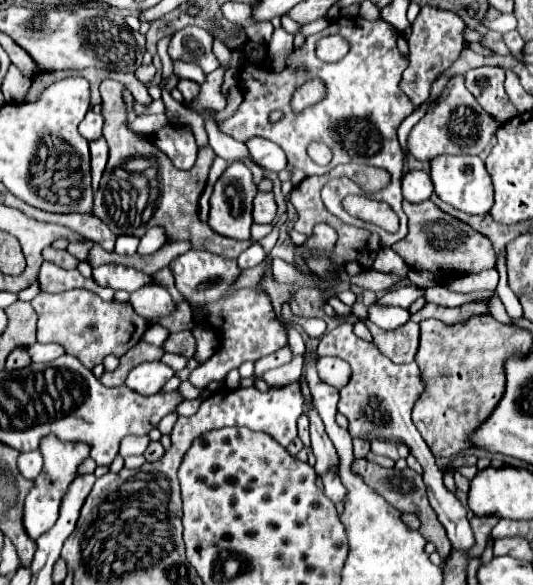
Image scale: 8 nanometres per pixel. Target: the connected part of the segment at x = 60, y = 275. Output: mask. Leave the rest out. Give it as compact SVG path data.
M43 261L41 265L41 273L39 273L39 289L47 291L47 293L59 293L59 291L67 291L67 289L89 289L97 295L101 295L101 299L109 301L113 299L115 291L109 287L99 287L97 283L93 283L93 279L85 279L83 275L79 275L77 269L67 271L57 267L55 263Z

